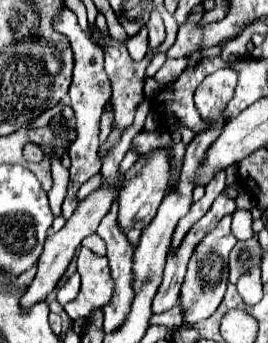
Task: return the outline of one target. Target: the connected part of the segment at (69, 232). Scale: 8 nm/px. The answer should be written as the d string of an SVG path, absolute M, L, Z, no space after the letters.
M105 189L93 191L87 199L79 201L75 213L73 213L71 219L63 225L61 231L47 235L45 249L43 249L43 253L41 253L41 257L39 257L39 263L37 263L37 275L35 275L35 279L29 283L29 287L27 287L27 291L23 293L23 297L19 299L23 311L29 311L29 307L33 307L35 303L45 301L47 295L57 287L59 279L63 277L67 265L71 263L71 259L73 259L73 255L75 255L75 249L81 245L81 241L83 241L85 237L89 237L91 233L97 231L99 221L107 215L107 211L109 211L109 207L111 207L111 203L113 203L115 197L117 197L115 191L105 191Z

